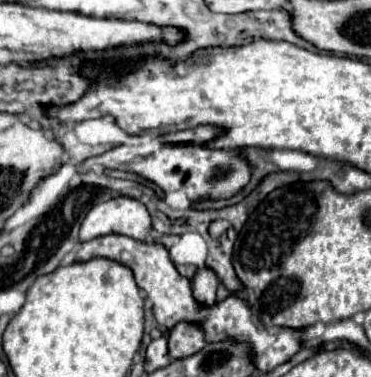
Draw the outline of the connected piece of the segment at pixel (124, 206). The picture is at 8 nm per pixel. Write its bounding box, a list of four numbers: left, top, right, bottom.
[80,198,152,242]

